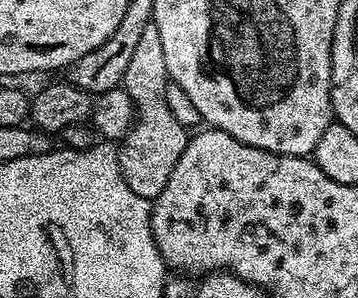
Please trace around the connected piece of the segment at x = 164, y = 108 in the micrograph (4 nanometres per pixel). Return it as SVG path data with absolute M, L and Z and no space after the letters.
M152 22L143 30L133 58L129 61L129 69L125 69L121 86L133 101L135 121L117 147L117 162L125 177L125 185L129 185L137 197L145 197L148 201L154 201L161 189L165 189L173 168L177 166L177 161L181 161L181 153L185 153L189 138L188 128L183 127L173 113L169 113L169 105L165 101L168 82L161 33L157 33L157 25Z

